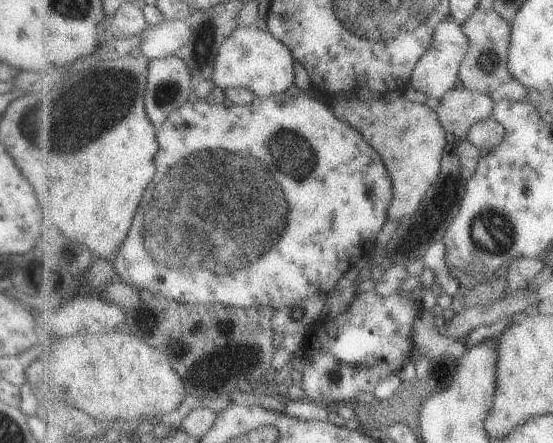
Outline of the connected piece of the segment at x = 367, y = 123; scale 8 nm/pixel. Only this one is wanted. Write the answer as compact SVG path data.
M400 96L394 101L379 98L377 101L364 101L358 97L348 97L348 101L331 105L338 119L360 127L366 139L380 151L384 157L392 179L396 179L396 197L388 213L388 223L403 222L404 219L416 215L430 188L443 171L443 159L448 145L448 132L436 108L425 103L410 101Z

